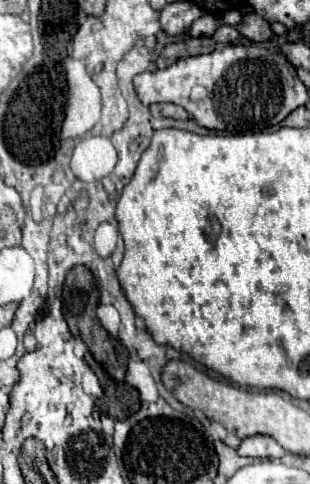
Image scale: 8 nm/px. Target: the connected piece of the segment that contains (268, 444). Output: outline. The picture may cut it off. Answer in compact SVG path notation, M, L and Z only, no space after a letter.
M253 435L241 439L237 453L243 457L257 457L257 459L279 459L287 451L269 435Z

